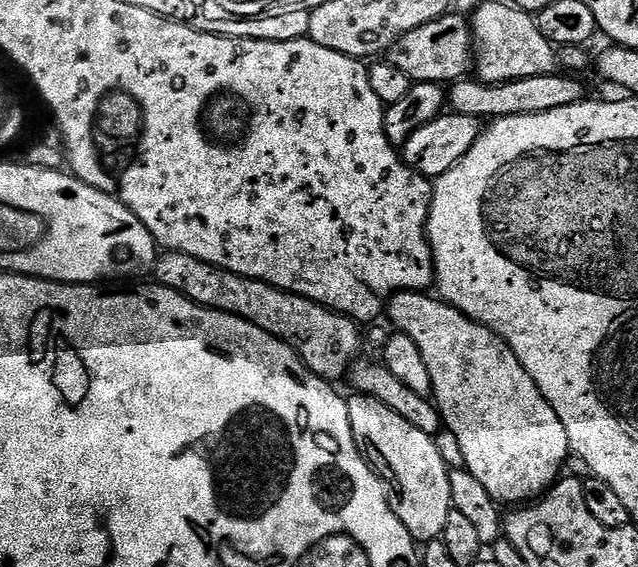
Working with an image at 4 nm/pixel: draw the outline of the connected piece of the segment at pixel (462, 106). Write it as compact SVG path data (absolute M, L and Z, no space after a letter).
M568 73L522 77L518 81L505 83L481 83L475 78L465 77L451 84L446 99L455 114L474 117L481 121L518 117L530 113L546 113L550 109L562 109L566 105L574 105L585 98L584 87L576 79L579 78Z

